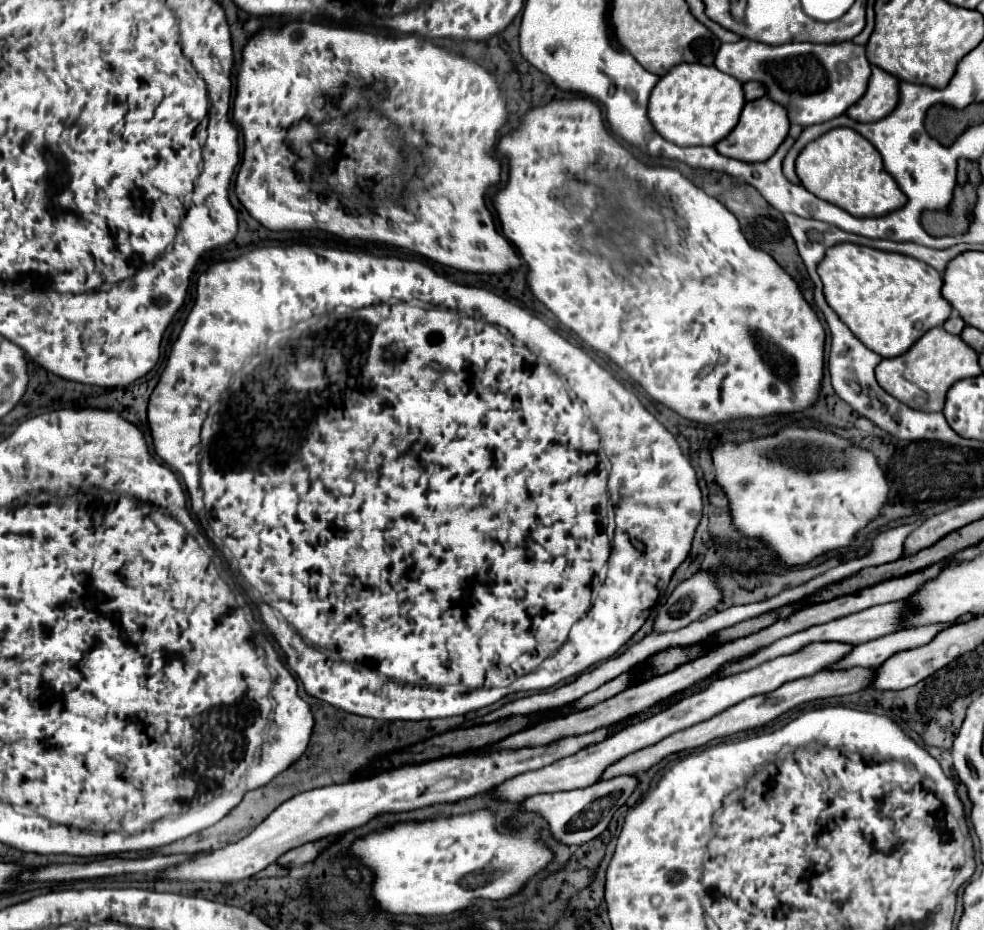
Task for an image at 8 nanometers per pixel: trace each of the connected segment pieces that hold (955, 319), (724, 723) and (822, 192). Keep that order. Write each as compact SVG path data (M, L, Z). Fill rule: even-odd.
M953 311L953 313L951 313L951 317L945 321L945 325L943 325L943 327L945 327L949 333L959 335L959 333L961 333L961 329L965 327L965 321L963 321L963 319Z
M857 667L857 669L825 669L825 671L819 671L811 677L803 677L803 679L795 679L795 681L789 681L789 683L783 683L779 689L771 691L771 693L765 693L765 695L755 695L755 697L749 697L729 709L725 709L723 713L707 719L707 721L701 721L689 729L683 729L683 731L677 731L665 739L661 739L659 743L651 745L651 747L645 747L645 749L639 749L627 757L623 757L621 761L617 761L615 765L609 765L601 779L613 779L617 775L641 775L645 773L647 769L651 769L655 763L659 763L663 757L671 755L671 753L679 753L679 751L685 751L685 749L697 749L697 747L703 747L707 745L709 741L713 739L719 739L719 737L729 737L729 735L735 735L735 733L741 733L741 731L747 731L747 729L755 729L755 727L761 727L769 721L773 721L775 717L787 713L789 709L805 703L805 701L815 701L815 699L827 699L827 697L837 697L837 695L849 695L849 693L857 693L861 689L867 689L869 687L869 677L873 677L873 669L865 669L865 667Z
M849 127L831 129L829 133L811 141L799 153L795 167L805 189L823 201L845 209L853 217L881 217L885 213L901 209L907 203L903 191L883 169L879 151L863 135Z

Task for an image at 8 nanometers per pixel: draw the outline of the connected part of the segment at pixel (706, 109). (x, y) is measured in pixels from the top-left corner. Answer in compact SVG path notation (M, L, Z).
M681 63L655 85L649 99L649 119L655 131L675 145L715 145L733 131L743 107L745 95L741 81L721 73L717 67Z

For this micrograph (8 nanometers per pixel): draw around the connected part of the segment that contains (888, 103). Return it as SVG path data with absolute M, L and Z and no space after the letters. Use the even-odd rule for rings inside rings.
M873 67L867 93L859 103L847 109L847 115L861 123L873 123L887 117L899 103L899 79Z

